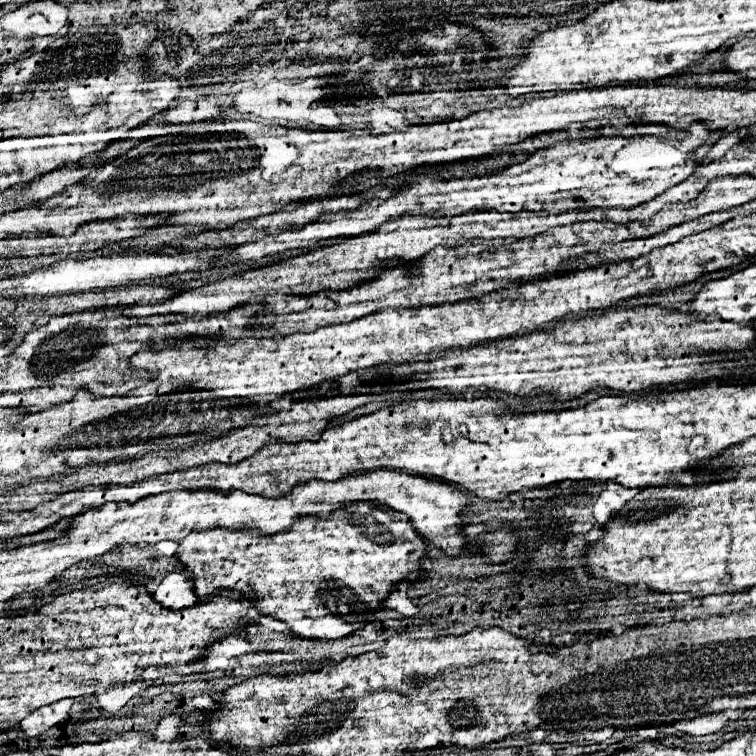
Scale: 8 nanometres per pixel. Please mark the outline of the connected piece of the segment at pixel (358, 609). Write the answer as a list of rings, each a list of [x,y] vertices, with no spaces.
[[[357,502],[353,506],[347,506],[347,508],[341,508],[337,510],[329,520],[321,520],[321,518],[315,518],[315,516],[307,516],[307,518],[299,518],[289,532],[283,532],[283,534],[275,534],[275,536],[261,536],[261,534],[253,534],[249,530],[221,530],[221,528],[215,528],[215,530],[205,530],[205,532],[191,532],[187,538],[183,538],[179,542],[179,560],[191,568],[193,572],[193,582],[195,582],[195,594],[199,598],[205,598],[207,594],[213,596],[215,592],[219,590],[239,590],[243,594],[247,594],[249,598],[253,598],[257,604],[259,604],[259,610],[267,616],[273,616],[277,620],[283,620],[285,624],[289,624],[297,636],[301,638],[321,638],[321,640],[337,640],[337,638],[345,638],[349,634],[355,634],[359,630],[363,630],[365,624],[373,622],[373,612],[379,612],[383,608],[383,602],[385,598],[397,590],[397,584],[401,582],[415,582],[415,580],[421,580],[423,574],[421,574],[421,560],[425,558],[425,542],[423,538],[415,532],[415,528],[411,526],[409,518],[405,514],[399,514],[395,510],[383,510],[381,506],[375,506],[373,502]]]

